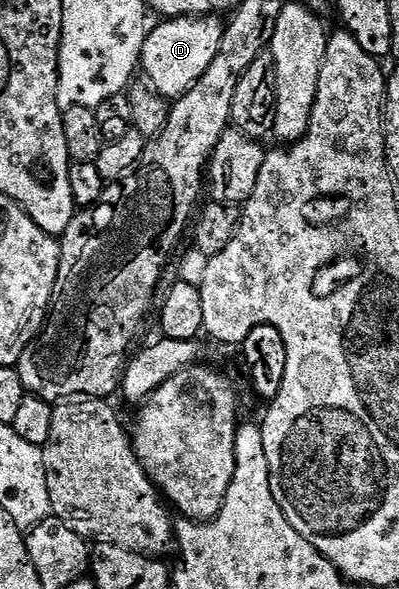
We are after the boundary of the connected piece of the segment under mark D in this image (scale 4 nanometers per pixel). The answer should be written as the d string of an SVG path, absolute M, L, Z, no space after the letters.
M202 16L200 18L170 18L161 20L150 29L145 37L141 53L140 69L145 70L148 85L156 90L166 100L176 100L181 97L197 81L207 68L211 68L211 60L219 52L219 44L225 35L225 26L217 16Z

